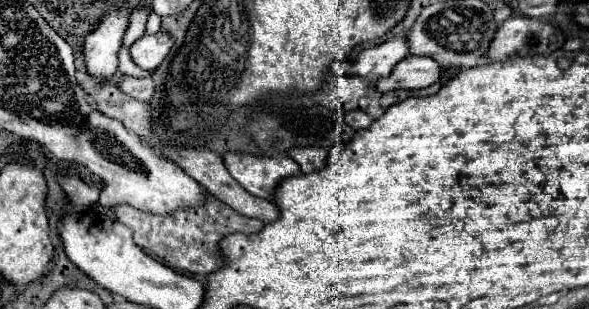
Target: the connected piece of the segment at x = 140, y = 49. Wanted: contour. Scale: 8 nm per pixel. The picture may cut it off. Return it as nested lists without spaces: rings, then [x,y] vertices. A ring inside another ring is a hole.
[[[159,31],[155,35],[143,35],[139,41],[135,41],[131,47],[131,57],[141,69],[155,71],[165,61],[171,47],[173,47],[171,35]]]

